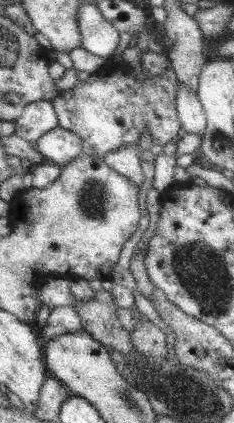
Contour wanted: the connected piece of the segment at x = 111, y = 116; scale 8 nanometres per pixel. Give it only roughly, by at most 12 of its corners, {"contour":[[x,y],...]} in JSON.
{"contour":[[170,66],[90,74],[51,101],[83,156],[182,129]]}

